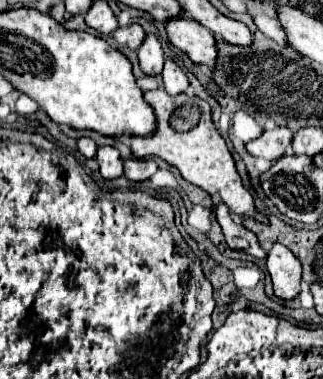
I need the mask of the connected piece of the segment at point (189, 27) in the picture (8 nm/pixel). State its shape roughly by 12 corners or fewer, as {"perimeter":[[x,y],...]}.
{"perimeter":[[185,16],[165,22],[169,42],[215,66],[215,36]]}

